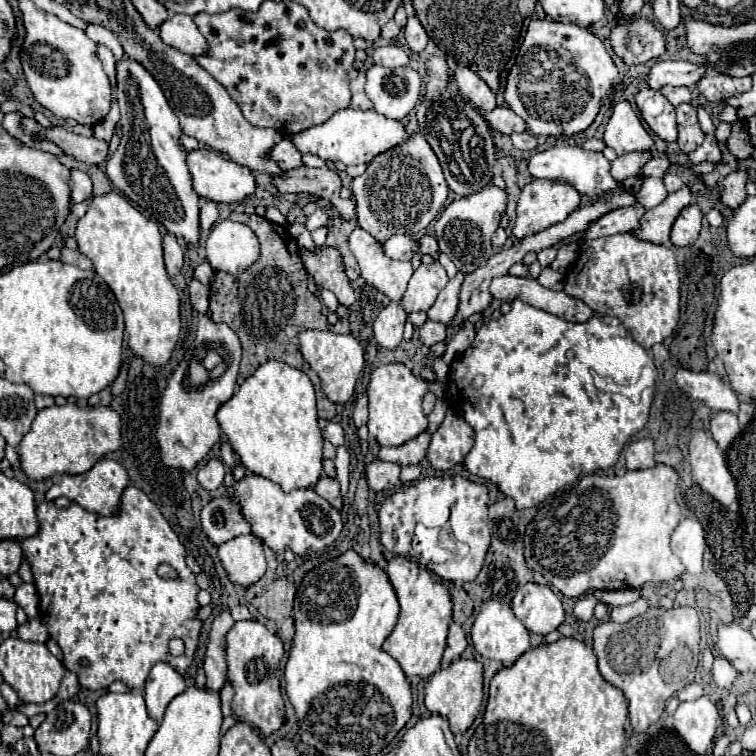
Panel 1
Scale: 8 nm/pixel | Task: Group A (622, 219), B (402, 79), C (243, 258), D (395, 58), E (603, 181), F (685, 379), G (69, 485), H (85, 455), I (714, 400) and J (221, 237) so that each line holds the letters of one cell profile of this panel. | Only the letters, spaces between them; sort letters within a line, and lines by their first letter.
A
B
C J
D
E
F I
G
H

